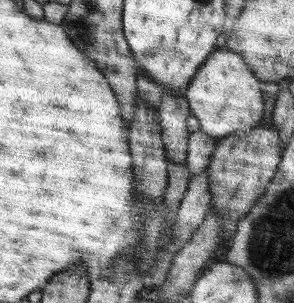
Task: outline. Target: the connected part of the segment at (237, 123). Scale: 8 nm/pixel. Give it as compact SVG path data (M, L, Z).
M225 48L215 49L208 57L203 66L197 70L192 81L184 94L188 100L190 112L201 125L201 131L215 139L217 142L227 138L229 134L253 134L256 127L263 119L263 85L261 81L249 70L245 60L235 52Z

